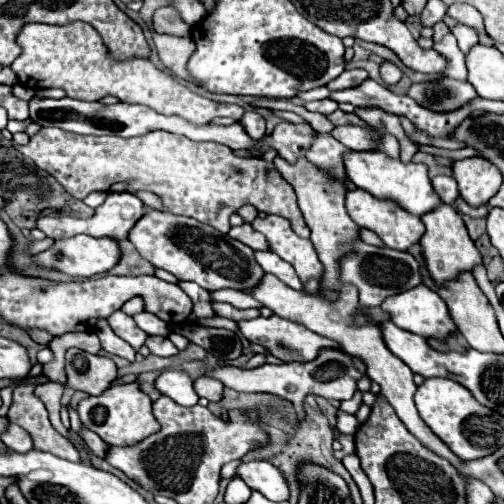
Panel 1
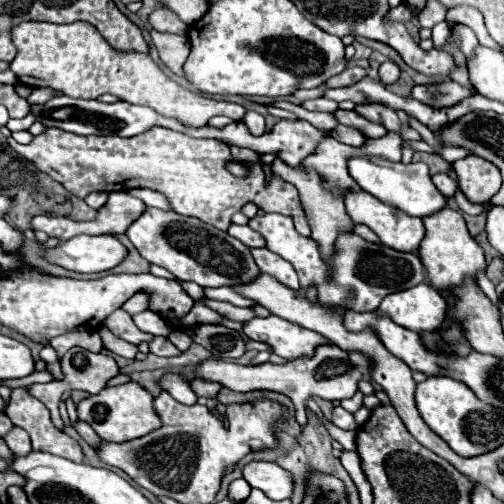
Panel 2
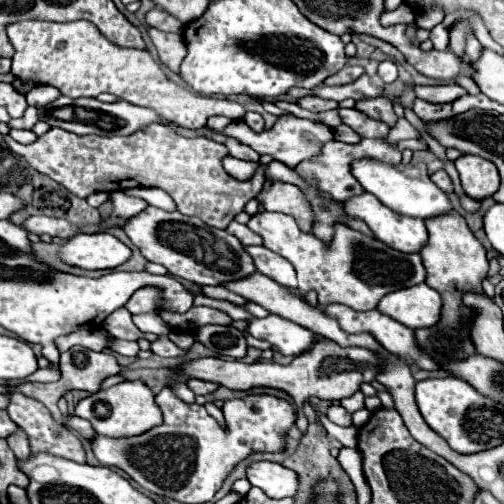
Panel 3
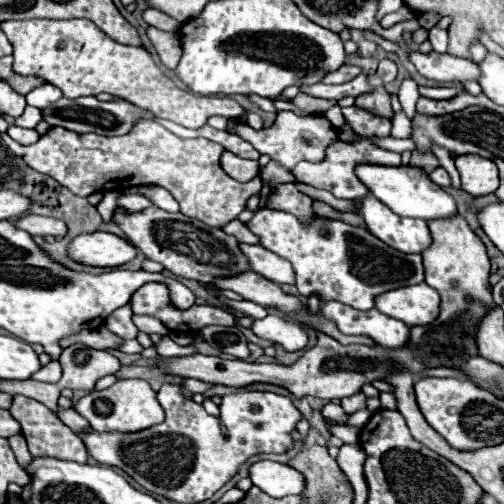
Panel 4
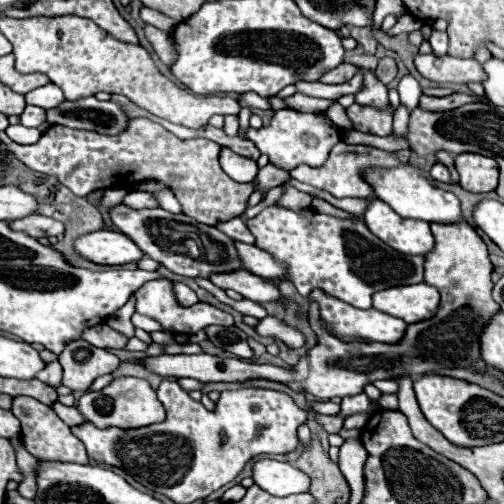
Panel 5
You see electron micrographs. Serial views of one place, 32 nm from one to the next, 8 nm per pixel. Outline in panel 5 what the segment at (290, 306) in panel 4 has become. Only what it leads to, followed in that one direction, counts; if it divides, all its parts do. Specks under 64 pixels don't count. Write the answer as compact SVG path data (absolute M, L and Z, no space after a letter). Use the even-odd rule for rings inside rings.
M240 270L240 272L222 272L212 276L212 282L220 288L232 288L236 292L240 292L244 298L252 300L252 302L274 302L280 300L280 292L274 290L274 286L270 282L266 282L264 278L248 272L248 270Z

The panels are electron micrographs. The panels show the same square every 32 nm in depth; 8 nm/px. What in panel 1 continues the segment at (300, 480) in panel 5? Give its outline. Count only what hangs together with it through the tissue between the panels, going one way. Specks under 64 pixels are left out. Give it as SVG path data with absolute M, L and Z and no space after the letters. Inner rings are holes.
M246 462L240 464L236 472L252 490L262 492L268 500L280 502L280 500L288 500L290 496L286 476L282 474L280 468L276 468L270 462Z

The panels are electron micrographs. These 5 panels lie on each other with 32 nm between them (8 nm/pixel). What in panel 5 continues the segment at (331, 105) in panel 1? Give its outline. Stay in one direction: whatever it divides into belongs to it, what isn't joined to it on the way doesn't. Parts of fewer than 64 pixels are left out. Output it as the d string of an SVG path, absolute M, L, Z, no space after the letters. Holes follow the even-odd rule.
M298 92L294 96L284 98L284 102L286 102L288 108L300 110L300 112L326 112L326 108L332 104L332 100L310 98L310 96L304 96L304 94L298 94Z

